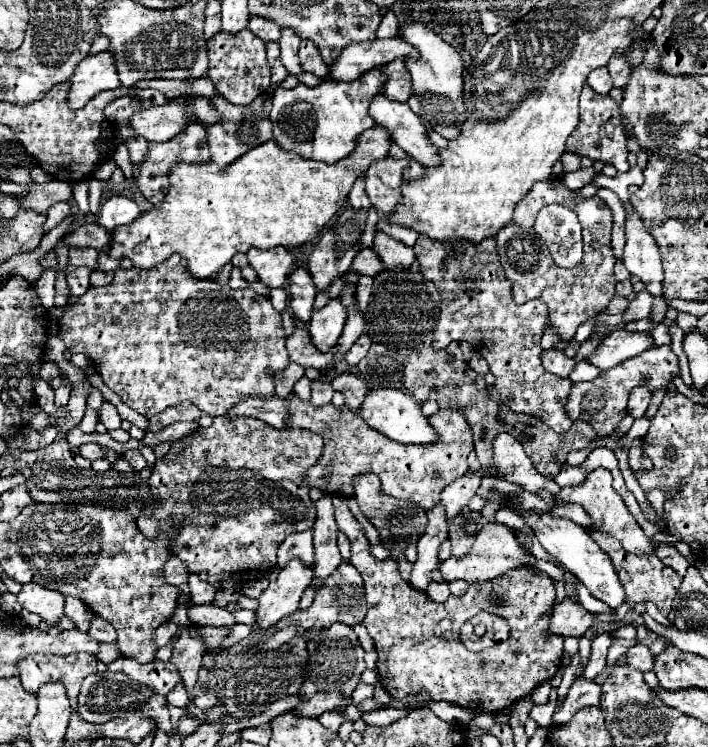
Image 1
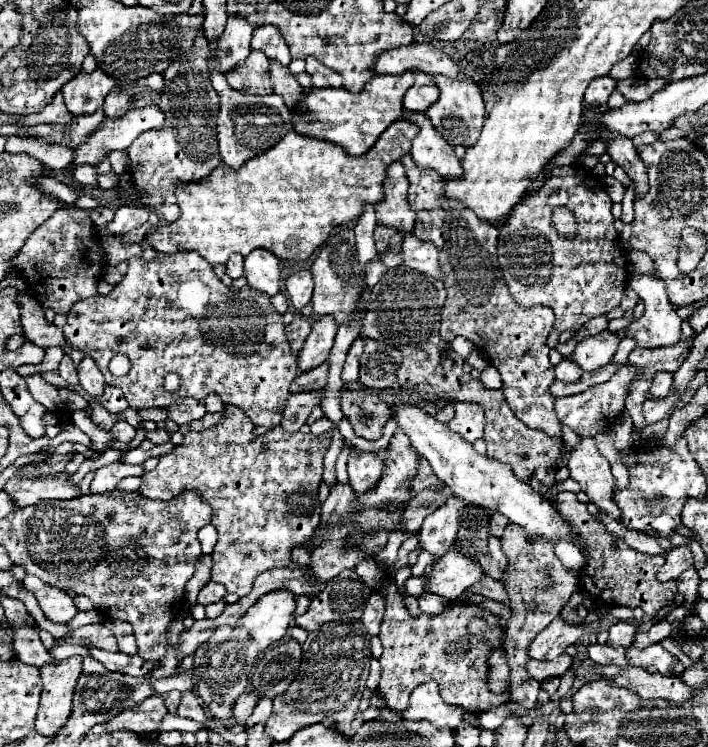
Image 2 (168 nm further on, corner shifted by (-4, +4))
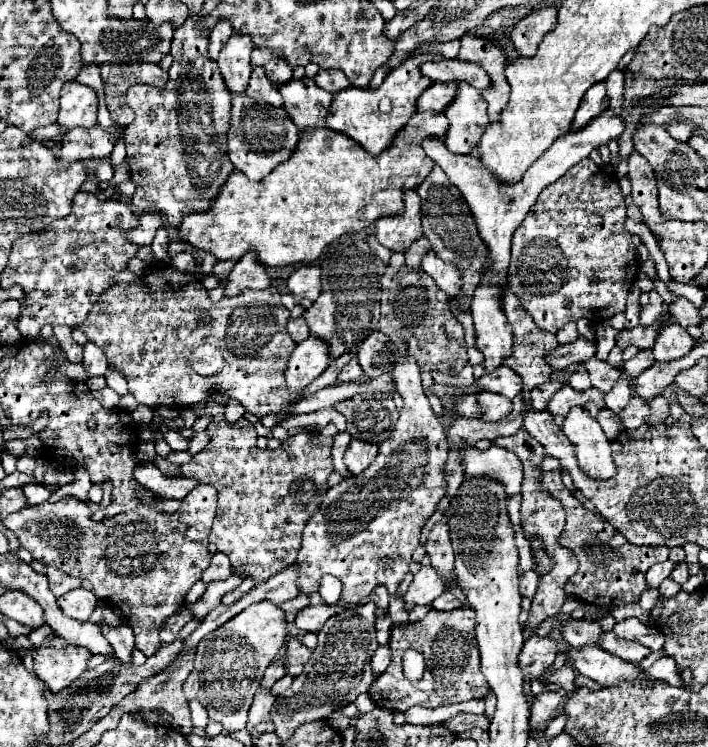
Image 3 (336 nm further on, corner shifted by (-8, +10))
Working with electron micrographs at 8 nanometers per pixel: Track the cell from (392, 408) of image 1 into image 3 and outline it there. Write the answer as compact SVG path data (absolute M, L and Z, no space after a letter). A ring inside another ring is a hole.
M491 445L487 451L477 451L475 447L469 447L463 451L463 463L467 479L483 475L501 481L509 497L521 491L521 461L515 453L503 447Z

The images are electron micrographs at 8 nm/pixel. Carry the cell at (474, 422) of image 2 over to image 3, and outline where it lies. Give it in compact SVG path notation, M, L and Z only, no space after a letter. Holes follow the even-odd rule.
M485 391L485 393L477 393L477 399L485 411L485 421L501 421L511 413L513 401L503 397L503 395Z

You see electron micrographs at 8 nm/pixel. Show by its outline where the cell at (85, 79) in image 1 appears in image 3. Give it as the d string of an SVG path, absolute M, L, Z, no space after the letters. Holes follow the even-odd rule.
M77 81L65 83L61 89L61 109L57 123L63 129L93 127L97 123L97 93Z

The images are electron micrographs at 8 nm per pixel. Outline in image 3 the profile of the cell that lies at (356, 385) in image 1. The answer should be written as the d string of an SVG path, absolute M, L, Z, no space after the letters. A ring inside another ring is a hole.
M351 399L335 405L347 419L347 433L365 443L381 443L395 429L399 411L393 399Z

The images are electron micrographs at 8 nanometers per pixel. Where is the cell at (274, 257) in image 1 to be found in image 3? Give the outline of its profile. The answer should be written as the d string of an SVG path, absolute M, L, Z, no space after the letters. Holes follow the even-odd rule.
M247 253L241 261L235 263L233 271L229 273L229 281L225 285L225 295L235 297L245 289L267 289L271 279L261 263L257 263L255 253Z

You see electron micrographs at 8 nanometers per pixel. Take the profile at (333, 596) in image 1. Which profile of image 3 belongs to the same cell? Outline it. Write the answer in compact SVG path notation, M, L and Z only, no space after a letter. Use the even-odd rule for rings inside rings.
M339 601L337 605L309 605L305 609L301 609L295 617L295 627L301 631L301 633L319 633L321 627L325 625L325 621L329 617L333 617L335 613L339 613L343 609L343 601Z

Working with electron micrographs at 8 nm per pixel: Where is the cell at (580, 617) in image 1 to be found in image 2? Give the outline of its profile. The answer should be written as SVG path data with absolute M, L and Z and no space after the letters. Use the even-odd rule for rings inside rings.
M557 617L531 641L529 657L555 659L565 651L567 645L577 643L583 637L583 631L583 623L567 623L561 617Z

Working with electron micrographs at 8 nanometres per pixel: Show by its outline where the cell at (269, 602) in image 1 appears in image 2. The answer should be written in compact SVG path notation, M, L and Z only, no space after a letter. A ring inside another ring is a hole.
M287 589L271 591L263 597L259 597L259 601L249 607L241 625L219 627L211 635L211 639L195 651L193 673L199 677L199 695L201 695L203 703L209 707L209 713L213 717L217 717L227 729L243 731L243 725L227 721L231 715L231 705L247 687L249 667L253 663L257 663L259 655L267 647L271 647L273 643L277 643L279 639L283 639L287 635L287 627L293 617L293 611L295 611L295 595L291 591L287 591Z

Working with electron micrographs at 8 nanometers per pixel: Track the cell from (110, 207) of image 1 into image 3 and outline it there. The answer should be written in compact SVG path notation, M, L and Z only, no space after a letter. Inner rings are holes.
M141 213L139 215L139 227L135 227L131 233L129 233L129 239L143 247L143 245L151 245L153 243L153 237L157 233L157 229L163 225L163 217L161 213Z

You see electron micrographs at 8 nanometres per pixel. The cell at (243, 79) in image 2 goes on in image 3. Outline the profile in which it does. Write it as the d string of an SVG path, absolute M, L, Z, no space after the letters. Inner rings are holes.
M253 69L251 81L249 81L249 87L247 87L247 95L257 99L257 101L265 101L267 105L273 105L273 107L283 105L279 91L269 83L263 69Z

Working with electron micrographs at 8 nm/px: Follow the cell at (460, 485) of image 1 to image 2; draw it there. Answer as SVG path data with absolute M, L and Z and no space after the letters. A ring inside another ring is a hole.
M451 495L423 521L419 539L425 551L435 557L443 557L447 551L451 551L461 523L461 507L465 507L465 501L457 499L457 495Z

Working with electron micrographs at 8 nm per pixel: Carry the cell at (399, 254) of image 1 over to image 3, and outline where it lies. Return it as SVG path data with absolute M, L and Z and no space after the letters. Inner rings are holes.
M427 253L421 261L421 269L431 275L435 279L435 285L447 293L447 297L457 297L463 281L461 281L461 273L455 265L441 261L437 255Z

